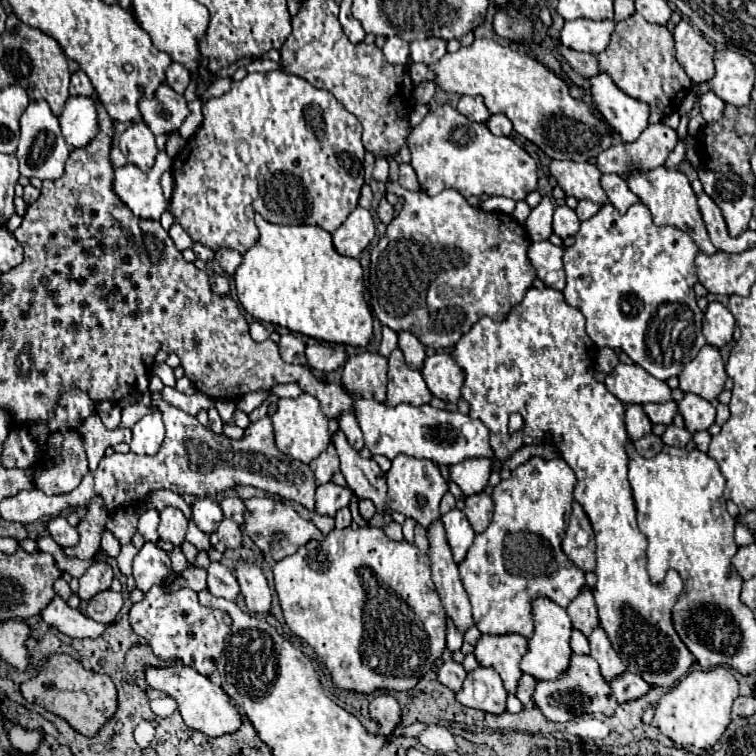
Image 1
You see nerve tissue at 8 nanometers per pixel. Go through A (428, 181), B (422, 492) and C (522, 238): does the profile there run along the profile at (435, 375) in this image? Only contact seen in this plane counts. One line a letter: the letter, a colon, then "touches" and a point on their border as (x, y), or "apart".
A: apart
B: apart
C: touches (442, 349)

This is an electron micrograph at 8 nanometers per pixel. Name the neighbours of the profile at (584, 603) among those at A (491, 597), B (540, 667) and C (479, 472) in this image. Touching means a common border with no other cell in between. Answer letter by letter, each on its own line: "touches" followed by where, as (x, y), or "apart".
A: touches (575, 597)
B: touches (569, 618)
C: apart

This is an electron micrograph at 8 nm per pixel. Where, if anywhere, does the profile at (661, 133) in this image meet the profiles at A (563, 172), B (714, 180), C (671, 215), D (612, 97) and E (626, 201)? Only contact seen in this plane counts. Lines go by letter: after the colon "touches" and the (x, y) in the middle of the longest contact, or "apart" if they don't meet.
A: touches (598, 169)
B: apart
C: touches (644, 171)
D: touches (634, 139)
E: touches (615, 173)

